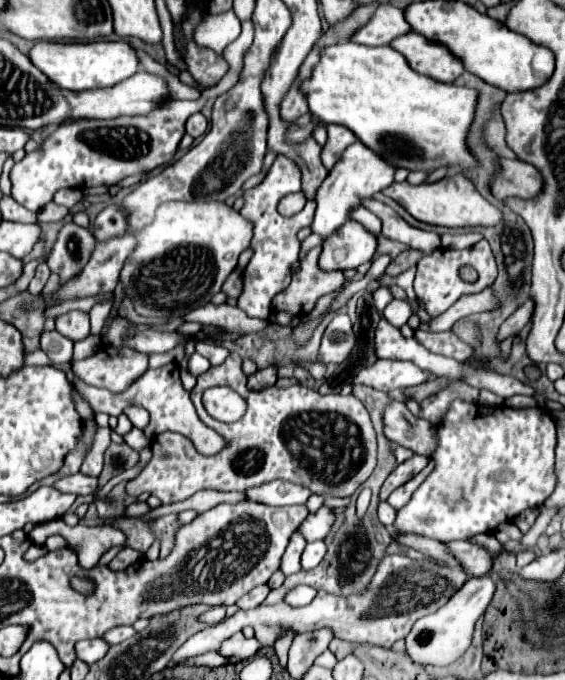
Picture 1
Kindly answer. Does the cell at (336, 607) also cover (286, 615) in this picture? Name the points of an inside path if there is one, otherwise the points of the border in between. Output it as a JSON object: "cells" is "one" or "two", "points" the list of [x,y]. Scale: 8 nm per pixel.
{"cells":"one","points":[[311,615]]}

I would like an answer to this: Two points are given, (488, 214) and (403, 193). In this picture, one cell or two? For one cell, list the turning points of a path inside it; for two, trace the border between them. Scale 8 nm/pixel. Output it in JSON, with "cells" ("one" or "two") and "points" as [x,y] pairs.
{"cells":"one","points":[[428,198]]}

